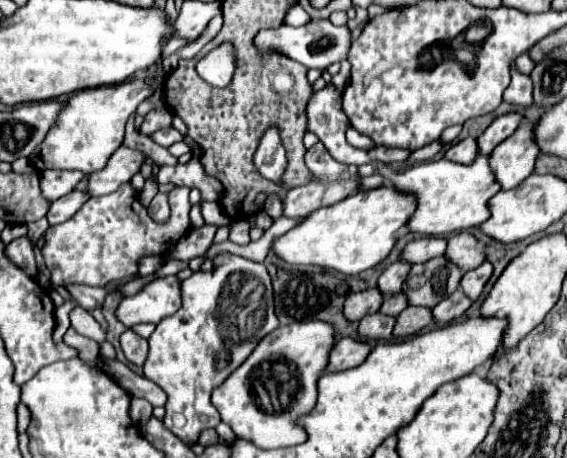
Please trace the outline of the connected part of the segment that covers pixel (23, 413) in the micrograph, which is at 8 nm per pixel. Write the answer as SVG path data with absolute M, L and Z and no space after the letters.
M20 402L17 407L17 429L18 433L26 432L31 420L28 407Z

